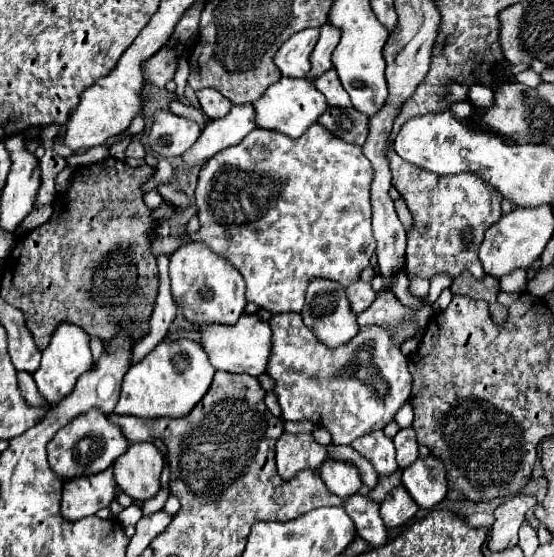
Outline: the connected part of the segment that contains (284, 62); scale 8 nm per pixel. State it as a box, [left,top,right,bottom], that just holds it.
[273,29,319,77]

